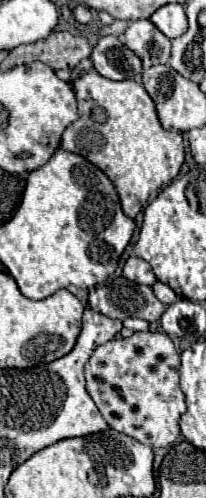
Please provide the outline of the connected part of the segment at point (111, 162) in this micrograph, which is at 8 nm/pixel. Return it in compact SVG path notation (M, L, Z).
M95 69L73 81L79 119L71 123L61 139L61 149L87 157L115 185L123 213L131 219L147 205L149 197L163 185L169 185L179 173L185 147L181 133L163 131L155 103L139 81L111 81Z

